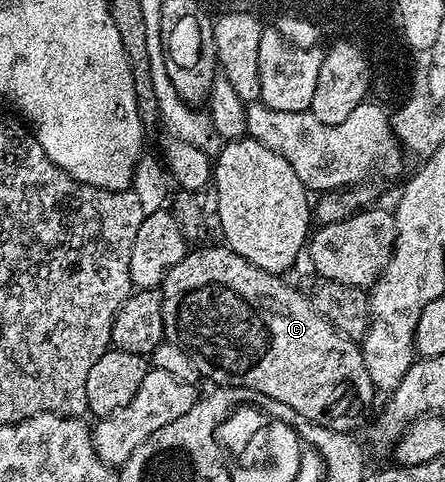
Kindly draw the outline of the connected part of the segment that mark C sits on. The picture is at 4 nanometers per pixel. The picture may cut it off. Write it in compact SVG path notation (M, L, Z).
M204 246L205 248L197 248L186 251L185 256L179 262L175 262L175 266L171 266L169 273L165 275L165 279L161 282L159 289L161 293L161 301L163 302L163 326L165 327L166 337L172 338L176 343L180 344L189 357L193 359L198 373L202 377L205 376L217 386L226 388L250 388L258 397L266 396L267 399L273 400L274 405L282 404L283 406L291 406L299 414L303 414L303 418L314 422L331 422L332 427L342 430L352 429L353 420L357 420L361 416L361 412L357 408L344 408L341 403L353 404L358 400L361 404L369 404L375 395L375 389L371 382L371 374L367 374L367 362L363 362L363 354L361 353L361 345L356 340L350 340L349 337L341 335L333 325L328 324L322 316L311 307L309 300L305 297L304 291L292 288L276 272L268 272L259 266L255 266L251 262L247 262L247 258L243 258L239 254L235 254L228 246Z

